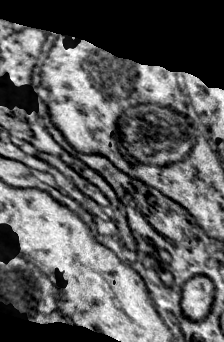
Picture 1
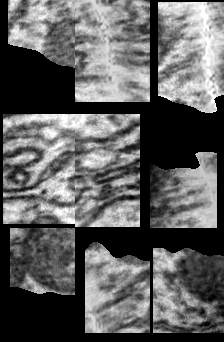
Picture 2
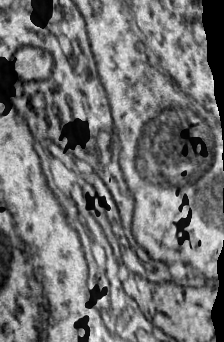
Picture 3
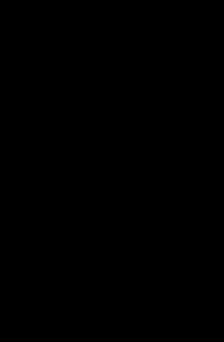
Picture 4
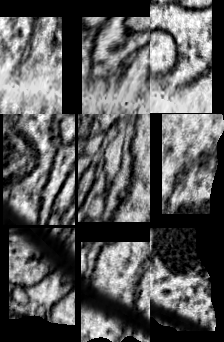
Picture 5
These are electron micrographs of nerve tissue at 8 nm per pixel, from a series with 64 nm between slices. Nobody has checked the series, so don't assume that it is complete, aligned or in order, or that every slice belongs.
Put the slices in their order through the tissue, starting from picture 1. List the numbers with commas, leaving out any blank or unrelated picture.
1, 3, 5, 2

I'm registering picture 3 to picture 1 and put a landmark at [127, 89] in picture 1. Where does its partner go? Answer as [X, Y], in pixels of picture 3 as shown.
[213, 182]

